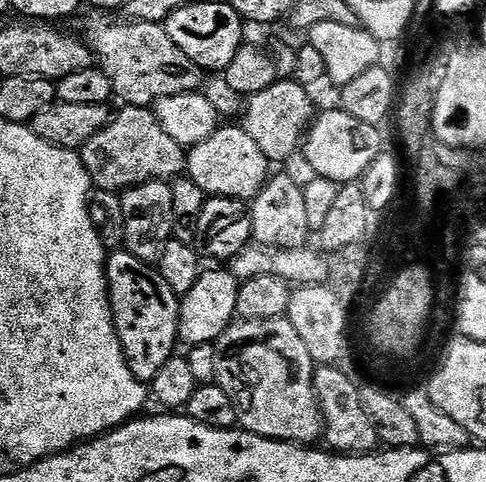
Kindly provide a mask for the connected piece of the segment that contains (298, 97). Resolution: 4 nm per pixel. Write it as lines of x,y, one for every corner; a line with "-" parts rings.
280,78
266,90
247,97
242,126
254,142
258,142
258,150
266,154
270,162
288,160
299,153
302,141
314,119
312,100
308,97
309,89
292,78

